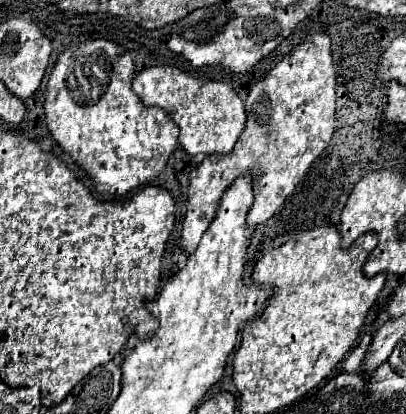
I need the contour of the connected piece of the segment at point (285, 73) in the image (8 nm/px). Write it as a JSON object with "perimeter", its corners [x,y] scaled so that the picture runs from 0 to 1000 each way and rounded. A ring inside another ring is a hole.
{"perimeter":[[[776,82],[771,97],[741,106],[727,126],[702,135],[648,193],[638,193],[613,217],[613,232],[603,242],[603,266],[608,266],[608,300],[574,362],[554,377],[539,377],[539,386],[510,377],[480,411],[466,415],[466,469],[461,469],[466,493],[461,493],[451,560],[446,560],[446,599],[461,609],[461,618],[485,604],[500,560],[520,546],[534,517],[544,473],[584,435],[584,425],[613,420],[623,430],[628,488],[608,512],[608,546],[628,551],[638,541],[653,541],[692,502],[692,493],[707,483],[707,473],[727,459],[727,449],[751,425],[756,406],[791,372],[791,357],[805,357],[825,314],[825,164],[815,145],[810,87]]]}

